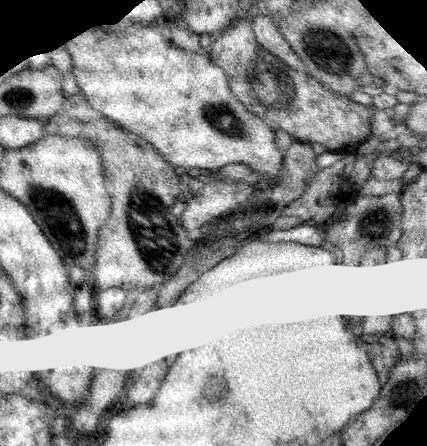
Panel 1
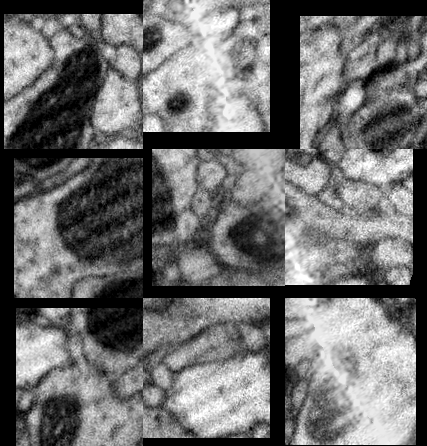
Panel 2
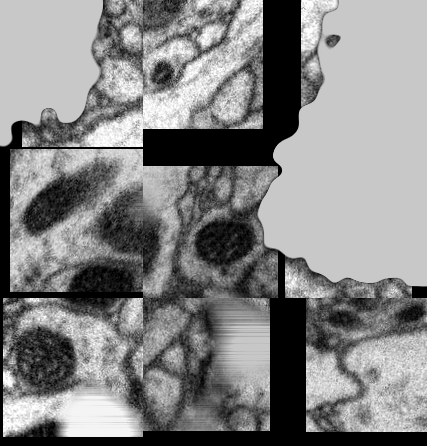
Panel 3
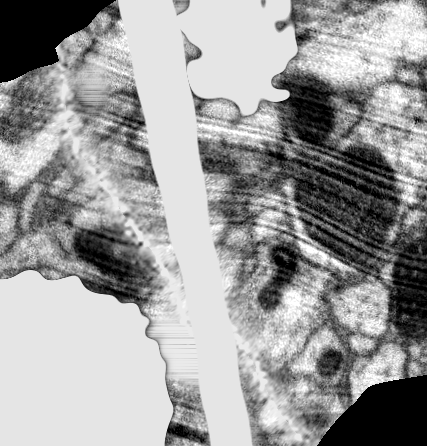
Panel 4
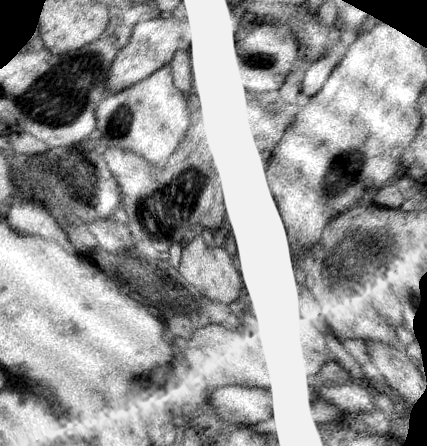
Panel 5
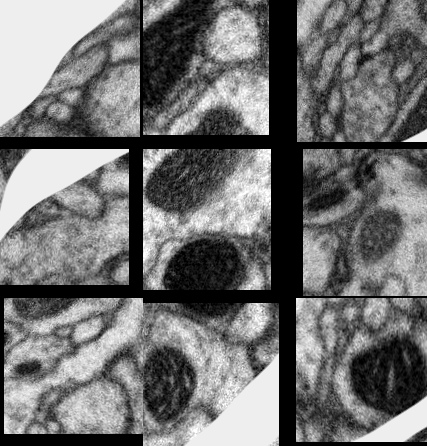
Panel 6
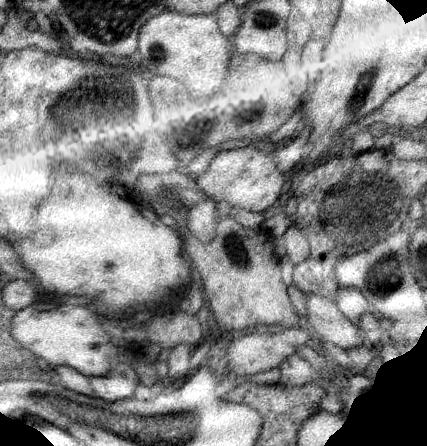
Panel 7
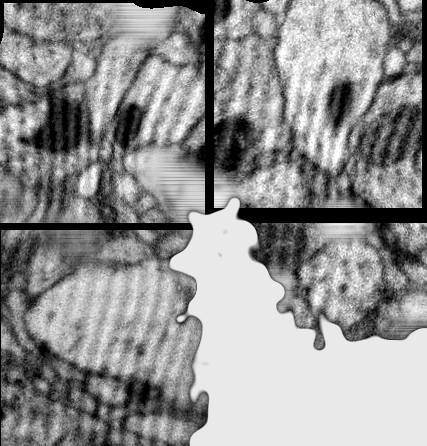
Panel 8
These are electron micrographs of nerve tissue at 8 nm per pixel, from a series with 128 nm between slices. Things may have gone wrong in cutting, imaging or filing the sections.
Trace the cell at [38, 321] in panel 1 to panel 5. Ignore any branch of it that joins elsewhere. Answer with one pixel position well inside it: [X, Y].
[149, 44]

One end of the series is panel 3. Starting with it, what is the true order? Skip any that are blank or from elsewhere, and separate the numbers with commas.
3, 6, 2, 4, 7, 5, 8, 1

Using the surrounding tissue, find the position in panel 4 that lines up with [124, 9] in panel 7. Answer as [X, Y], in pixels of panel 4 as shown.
[416, 285]

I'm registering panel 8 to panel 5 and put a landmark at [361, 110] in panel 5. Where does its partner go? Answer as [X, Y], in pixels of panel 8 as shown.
[330, 12]

